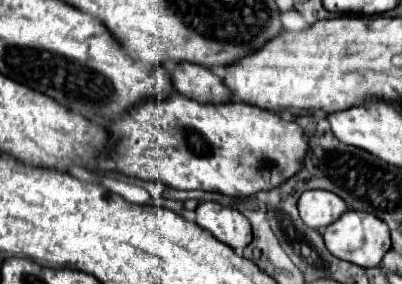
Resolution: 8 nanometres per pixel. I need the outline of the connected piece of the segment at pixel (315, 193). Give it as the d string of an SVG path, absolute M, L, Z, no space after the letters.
M307 190L299 198L299 216L309 228L325 228L333 224L347 204L333 192L327 190Z

